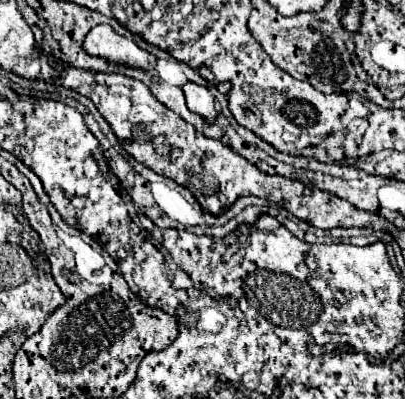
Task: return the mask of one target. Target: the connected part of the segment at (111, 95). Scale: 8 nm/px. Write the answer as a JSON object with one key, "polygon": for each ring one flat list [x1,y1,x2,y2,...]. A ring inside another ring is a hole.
{"polygon":[[71,67,63,77,63,85,79,91,81,95,87,95,95,103,99,113,105,117,105,121,111,125,113,133,117,135,121,147,135,161,187,187,195,195,203,211,207,213,219,215,237,197,257,195,257,197,275,201,279,207,285,207,287,211,291,211,297,219,303,219,321,229,331,229,331,227,385,229,385,219,379,217,377,213,361,211,353,207,349,201,337,195,319,191,319,189,307,191,307,187,299,181,261,173,255,165,245,161,245,157,241,157,237,151,229,149,217,139,209,139,203,133,197,133,191,123,187,123,177,113,173,113,163,103,159,103,149,91,149,87,137,79,119,75,119,73,93,73,87,69],[159,135,167,137,167,143,169,143,169,151,165,155,159,155,153,145,155,137],[221,195,225,199,223,203,219,199]]}

